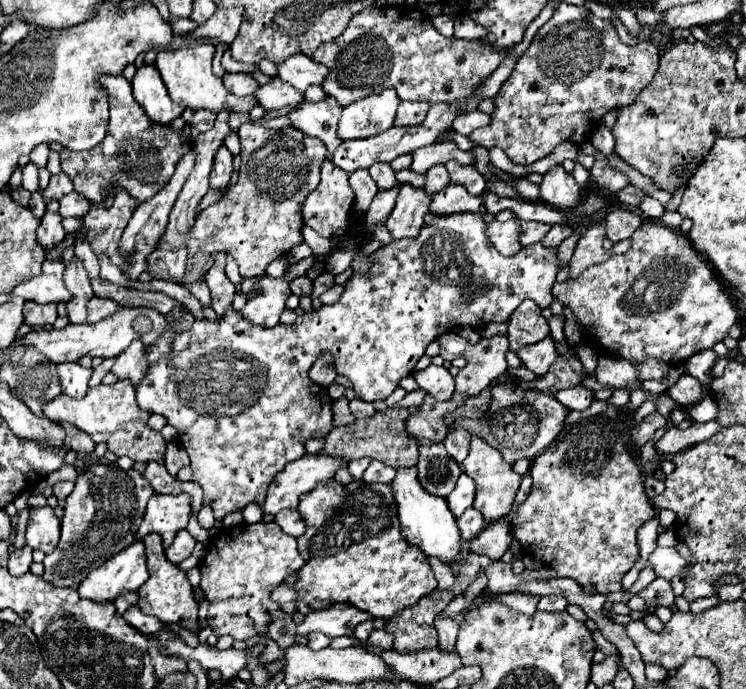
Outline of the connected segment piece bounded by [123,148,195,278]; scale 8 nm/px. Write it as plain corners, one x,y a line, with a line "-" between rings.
193,148
191,152
187,152
187,154
179,160
179,164
177,164
177,168
175,168
175,174
173,174
173,178
165,184
165,188
161,188
161,192
157,192
153,198
141,202
141,204
137,206
133,218
129,220
129,224
127,224
127,228
125,228
125,236
123,236
123,238
125,238
125,248
133,248
133,256
137,256
137,260
135,260
135,264
133,264
133,272
127,272
131,278
137,278
137,276
147,268
147,256
157,248
157,242
159,242
161,236
165,234
167,220
169,220
171,208
173,208
173,204
175,204
175,198
179,196
183,184
187,182
187,178
189,178
189,174
191,174
193,166
195,166
195,148

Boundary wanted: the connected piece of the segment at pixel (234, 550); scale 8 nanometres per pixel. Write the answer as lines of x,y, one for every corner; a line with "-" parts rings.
257,522
257,524
239,524
231,530
221,528
219,534
213,536
209,542
207,556
203,558
201,570
201,590
207,594
209,600
209,616
207,622
217,636
229,634
235,640
247,640
257,634
251,618
247,616
247,604
265,606
271,614
271,622
267,626
267,636
275,640
281,648
287,648
295,642
293,628
295,622
287,616
273,600
271,592
289,576
297,572
305,560
297,550
297,542
293,536
285,534
279,524
275,522

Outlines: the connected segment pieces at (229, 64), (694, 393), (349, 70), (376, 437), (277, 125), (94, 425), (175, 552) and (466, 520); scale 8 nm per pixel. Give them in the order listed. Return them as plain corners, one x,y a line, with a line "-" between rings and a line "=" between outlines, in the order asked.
229,49
224,51
221,62
224,69
227,72
231,72
231,73
243,72
243,73
253,74
253,72
256,72
258,70
256,64
239,63
235,61
232,58
=
683,374
671,388
669,388
669,392
667,392
677,404
681,404
681,406
693,406
693,404
697,404
705,394
703,394
703,388
701,388
701,384
699,384
699,380
695,380
693,376
689,376
689,374
=
373,4
363,12
357,12
349,20
345,32
337,36
337,40
321,44
311,58
329,68
321,86
341,106
371,94
381,94
387,88
395,88
401,100
451,102
469,96
473,86
487,78
507,56
521,57
554,10
554,4
547,4
528,26
519,44
508,50
495,50
481,40
451,40
441,36
427,12
421,12
417,6
379,8
=
423,390
407,392
405,398
397,406
387,408
387,412
377,412
377,414
373,414
369,418
355,420
349,426
335,426
329,432
329,436
325,438
325,446
323,446
323,450
319,454
327,454
331,458
341,458
345,462
369,456
369,458
377,458
377,460
385,462
387,466
393,466
393,468
417,466
419,444
417,444
417,440
411,440
407,436
403,424
405,424
407,414
411,414
417,406
423,404
423,396
425,396
=
286,116
277,117
268,121
261,118
256,122
259,122
262,126
265,126
265,128
274,130
282,130
283,128
287,128
287,126
291,126
291,122
=
119,380
113,386
99,384
95,388
89,388
83,398
71,398
65,394
59,394
57,398
43,404
43,416
47,416
53,422
69,422
77,426
79,430
87,432
93,442
107,444
109,452
113,452
117,458
129,456
133,462
163,462
165,454
165,440
159,432
147,428
149,412
141,412
135,402
135,386
129,384
129,380
=
179,530
177,536
175,536
175,540
173,540
173,544
165,550
165,556
167,556
173,564
179,564
181,560
185,560
185,558
193,552
195,544
197,544
197,540
195,540
187,530
=
467,508
465,514
461,518
457,518
457,524
461,528
461,538
467,542
477,538
479,532
485,528
485,520
483,520
481,512
477,512
475,508

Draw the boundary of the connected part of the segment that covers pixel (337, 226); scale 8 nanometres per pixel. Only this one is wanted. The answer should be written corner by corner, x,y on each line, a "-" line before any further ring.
325,160
325,164
321,166
321,182
307,196
307,200
301,206
301,212
303,212
303,222
307,226
315,228
315,232
321,234
323,238
331,240
335,250
355,252
351,268
353,268
353,272
359,272
359,274
367,274
371,270
371,266
373,266
371,254
361,252
363,244
369,242
369,240
379,240
381,248
383,248
383,246
387,246
392,241
392,236
389,230
385,228
385,224
379,224
375,232
357,232
357,226
359,226
357,222
361,222
361,216
353,214
355,212
355,194
353,194
353,188
349,184
349,173
337,168
337,166
333,166
329,160

